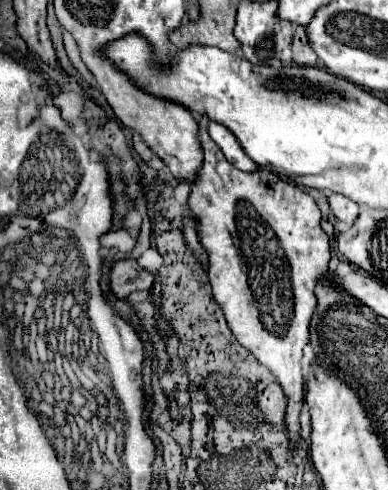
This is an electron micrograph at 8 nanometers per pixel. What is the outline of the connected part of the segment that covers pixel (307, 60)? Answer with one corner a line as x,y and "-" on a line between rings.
296,26
296,34
292,40
292,54
294,54
294,62
300,66
314,66
316,64
316,52
310,48
310,44
306,40
304,26

